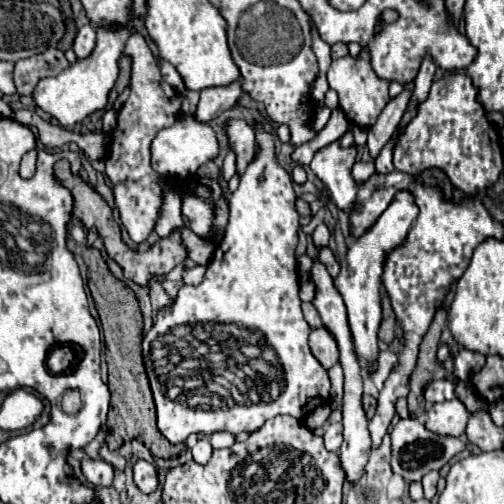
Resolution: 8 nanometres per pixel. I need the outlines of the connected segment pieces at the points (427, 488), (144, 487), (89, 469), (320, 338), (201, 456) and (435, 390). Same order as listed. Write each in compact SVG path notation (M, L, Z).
M432 470L432 472L428 472L424 478L422 478L422 486L424 486L424 496L430 500L430 498L434 498L434 494L436 494L436 482L438 482L438 472L436 470Z
M138 460L134 464L134 482L144 494L152 494L158 488L158 472L154 464L146 460Z
M80 460L80 468L82 474L86 476L88 482L96 484L96 486L110 486L112 478L114 478L114 468L110 468L108 462L104 460Z
M326 326L314 328L310 332L310 350L324 368L332 368L338 362L336 338L330 334L330 330Z
M198 440L198 444L192 448L192 456L196 464L206 464L212 456L212 446L208 444L208 440Z
M446 379L433 380L424 391L424 399L427 405L451 400L456 397L454 388L454 384Z

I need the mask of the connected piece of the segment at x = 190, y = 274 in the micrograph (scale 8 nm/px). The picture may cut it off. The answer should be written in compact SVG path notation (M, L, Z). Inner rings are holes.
M194 266L194 268L190 268L190 270L184 274L184 284L198 286L198 284L202 282L202 278L204 278L204 272L206 272L204 266Z

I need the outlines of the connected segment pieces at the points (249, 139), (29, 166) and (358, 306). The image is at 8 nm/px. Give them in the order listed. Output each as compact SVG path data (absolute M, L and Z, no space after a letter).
M230 120L226 124L226 134L230 138L230 146L236 152L236 170L242 174L256 154L256 134L242 120Z
M34 148L34 150L30 150L30 152L24 154L24 158L20 162L20 176L32 178L32 172L36 172L36 154L38 154L36 150L38 148Z
M398 192L396 200L388 206L388 210L380 216L380 220L364 234L360 240L356 240L350 248L344 260L340 260L340 274L334 278L334 286L340 292L346 310L348 310L348 326L352 332L352 344L354 352L360 360L366 362L366 372L376 372L376 356L378 356L378 326L380 326L380 286L382 286L382 266L384 256L400 246L404 242L404 236L408 234L408 228L414 224L418 216L418 208L412 200L410 192Z

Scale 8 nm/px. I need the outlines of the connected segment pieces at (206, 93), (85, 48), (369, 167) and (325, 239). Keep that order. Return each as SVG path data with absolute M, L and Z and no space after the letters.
M238 82L222 88L206 88L200 92L200 102L196 106L194 118L198 122L210 122L212 118L220 116L224 110L232 108L242 94L242 88Z
M86 24L82 28L78 28L76 32L76 38L74 38L74 52L78 58L84 58L92 52L96 44L96 30L92 24Z
M367 162L367 164L356 164L356 166L354 166L354 170L352 170L352 174L356 176L356 180L360 180L360 182L368 180L374 172L374 162Z
M320 224L320 226L314 230L312 238L314 238L314 244L316 244L318 250L320 250L322 246L328 246L330 239L330 230L328 226L326 226L326 224Z

